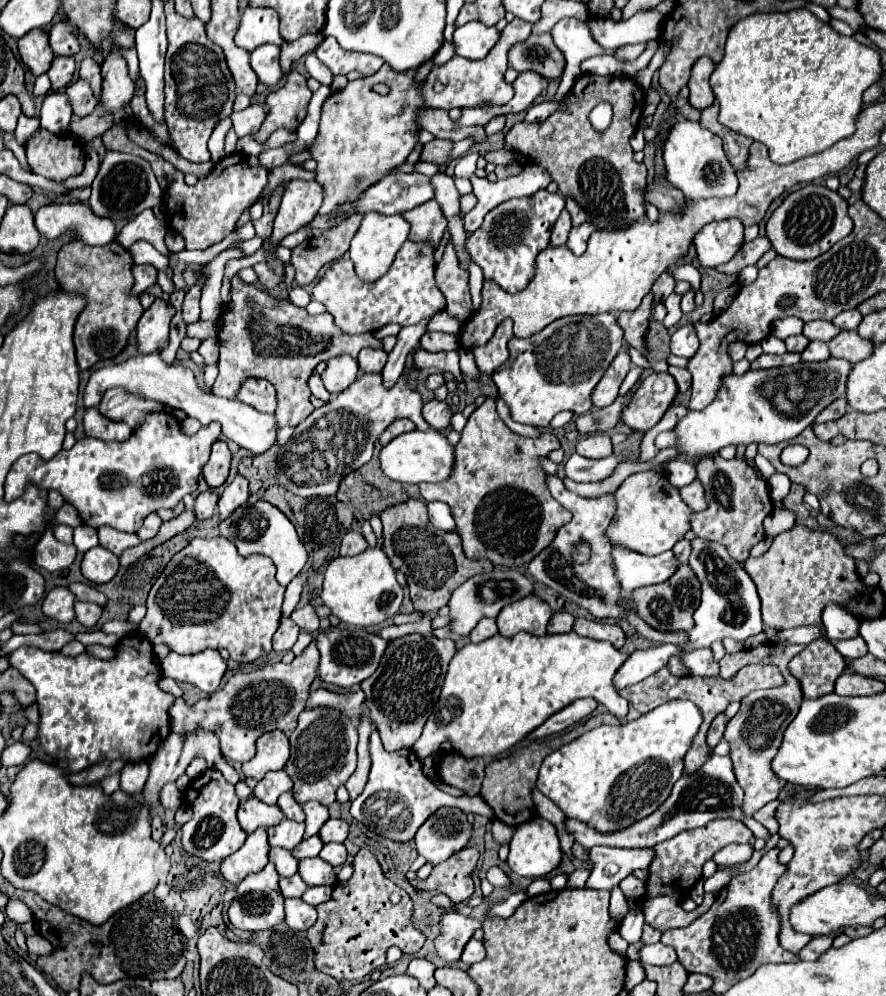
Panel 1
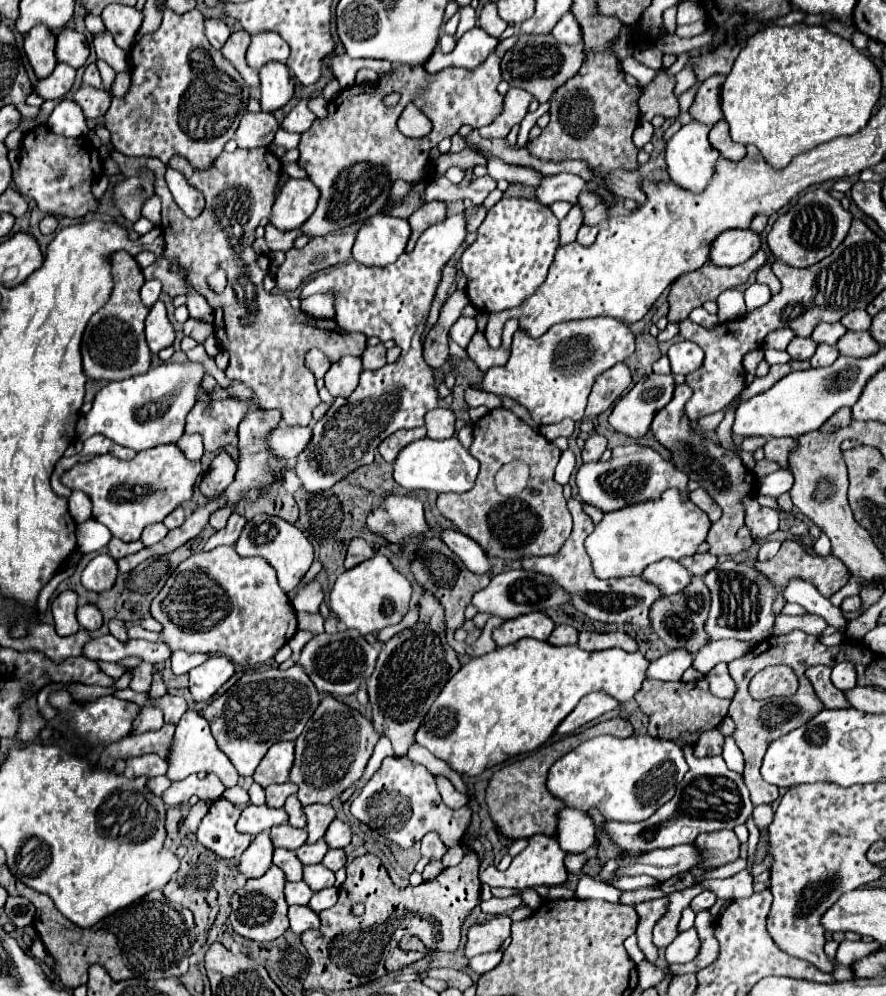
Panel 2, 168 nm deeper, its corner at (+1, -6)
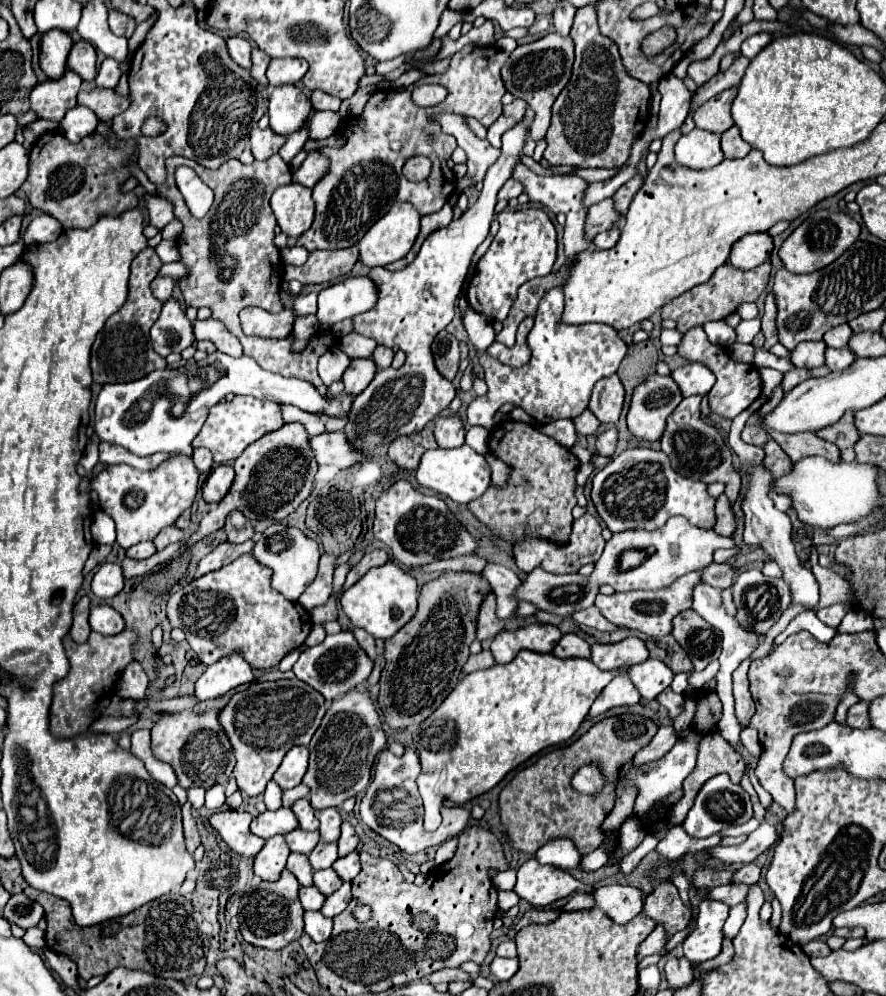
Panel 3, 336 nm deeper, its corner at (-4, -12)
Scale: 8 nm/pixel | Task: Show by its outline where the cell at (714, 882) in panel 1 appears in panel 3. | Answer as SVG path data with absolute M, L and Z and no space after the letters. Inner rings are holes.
M702 900L696 916L696 930L684 940L684 958L698 964L720 954L722 924L728 918L728 906L714 900Z

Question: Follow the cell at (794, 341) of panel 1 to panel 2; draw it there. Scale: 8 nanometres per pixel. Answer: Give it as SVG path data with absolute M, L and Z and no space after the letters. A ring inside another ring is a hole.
M793 338L791 344L787 346L787 352L791 354L793 360L809 360L817 350L817 344L811 338Z

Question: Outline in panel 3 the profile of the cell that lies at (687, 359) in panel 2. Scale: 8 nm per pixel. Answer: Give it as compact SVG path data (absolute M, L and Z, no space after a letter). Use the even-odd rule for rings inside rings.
M686 362L684 366L676 368L670 376L676 380L676 384L680 386L684 396L708 394L716 380L714 372L700 362Z

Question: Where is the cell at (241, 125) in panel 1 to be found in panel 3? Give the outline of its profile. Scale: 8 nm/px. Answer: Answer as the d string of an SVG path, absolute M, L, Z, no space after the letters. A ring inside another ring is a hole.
M272 128L250 130L250 146L252 146L252 154L256 160L266 160L268 156L276 154L284 142L286 142L286 136L276 134Z

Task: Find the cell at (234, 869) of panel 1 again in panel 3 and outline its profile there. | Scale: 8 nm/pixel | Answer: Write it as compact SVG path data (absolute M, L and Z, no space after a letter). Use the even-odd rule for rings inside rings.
M284 836L268 838L264 848L254 858L254 874L260 876L266 882L278 880L280 872L286 866L288 854L290 854L290 850L288 850L288 846L284 842Z

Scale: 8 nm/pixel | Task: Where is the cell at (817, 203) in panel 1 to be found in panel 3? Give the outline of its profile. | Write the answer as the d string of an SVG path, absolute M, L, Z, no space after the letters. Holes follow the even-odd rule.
M826 208L814 210L782 244L778 256L786 270L794 274L810 274L828 264L832 264L840 254L844 254L860 236L858 222L844 212L830 212Z

